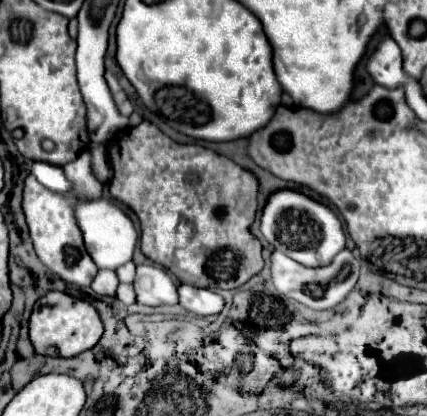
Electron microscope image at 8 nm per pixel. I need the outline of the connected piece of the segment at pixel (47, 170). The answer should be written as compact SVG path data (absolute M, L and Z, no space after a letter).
M33 162L33 168L31 168L31 174L49 190L53 192L59 192L59 194L65 194L65 192L71 192L71 182L65 178L63 174L63 168L61 166L53 166L49 162Z

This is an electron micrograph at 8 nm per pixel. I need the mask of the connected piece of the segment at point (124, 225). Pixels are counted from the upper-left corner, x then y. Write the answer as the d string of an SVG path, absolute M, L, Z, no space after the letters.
M81 198L75 204L75 218L77 226L83 232L87 254L99 268L105 266L107 270L117 270L119 266L123 266L133 258L133 250L137 244L137 230L131 218L117 204L113 204L107 198L93 198L93 200Z

